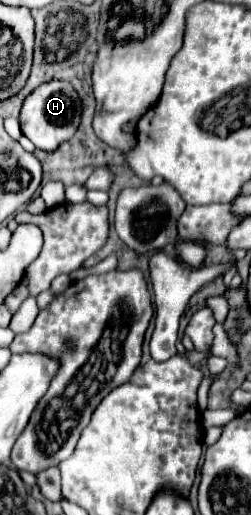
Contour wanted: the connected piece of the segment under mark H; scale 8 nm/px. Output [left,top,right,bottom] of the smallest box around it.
[20,81,82,151]

